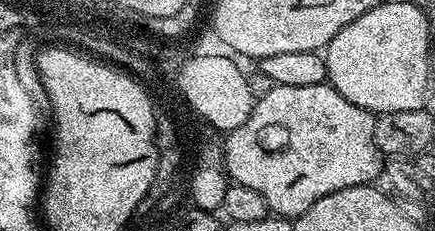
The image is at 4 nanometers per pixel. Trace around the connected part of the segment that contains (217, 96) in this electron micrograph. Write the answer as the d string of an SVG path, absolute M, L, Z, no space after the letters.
M192 55L190 61L183 63L180 83L186 88L185 97L194 100L194 108L198 108L205 117L210 116L213 124L222 124L224 134L229 134L244 122L248 122L248 114L252 114L255 97L252 90L248 90L246 72L238 69L239 61L229 55Z

